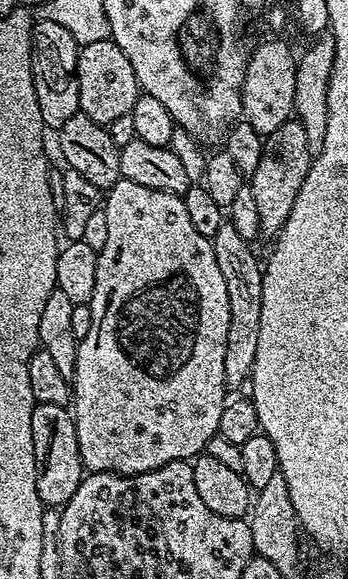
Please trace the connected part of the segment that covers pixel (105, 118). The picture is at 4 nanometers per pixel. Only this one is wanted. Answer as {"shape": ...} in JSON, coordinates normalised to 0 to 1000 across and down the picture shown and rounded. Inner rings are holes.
{"shape":[[[319,67],[230,79],[221,93],[221,135],[230,193],[273,206],[273,212],[310,219],[330,206],[368,202],[388,185],[388,171],[399,166],[388,123],[376,123],[365,95],[353,95],[353,88],[342,88]]]}

